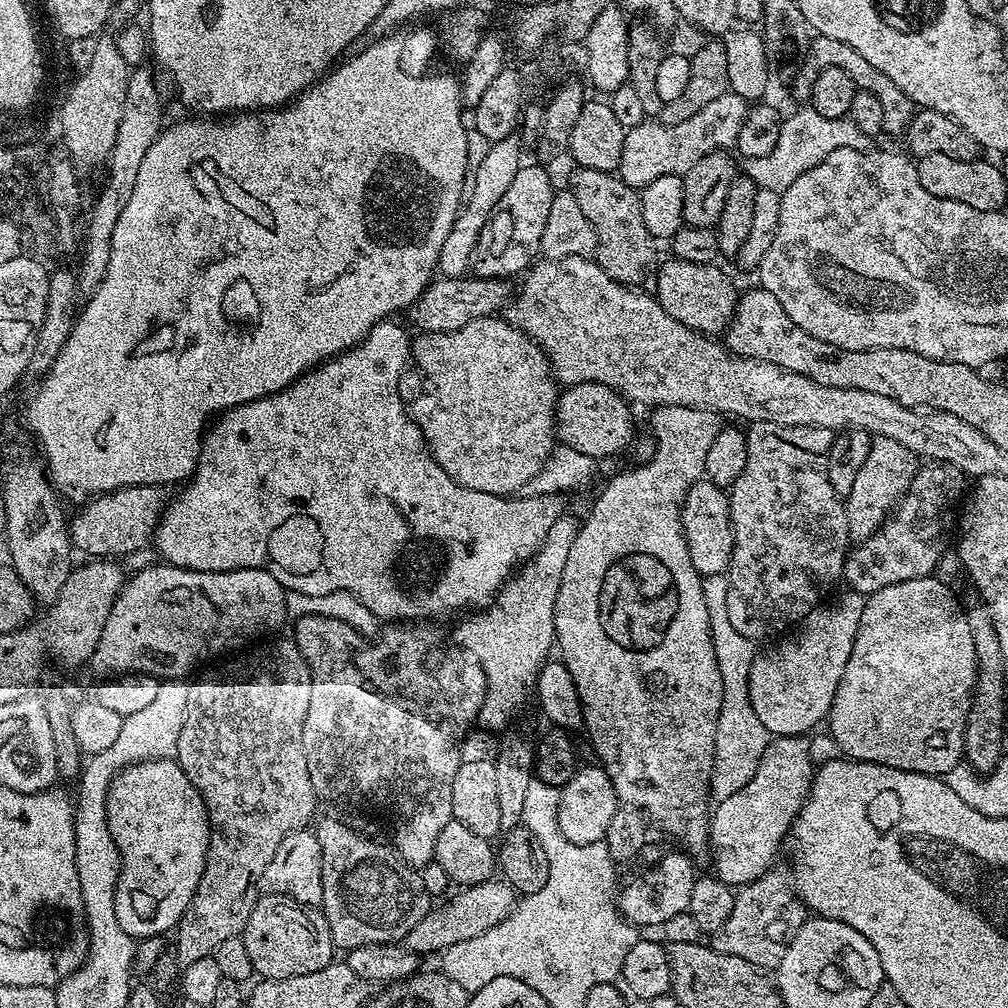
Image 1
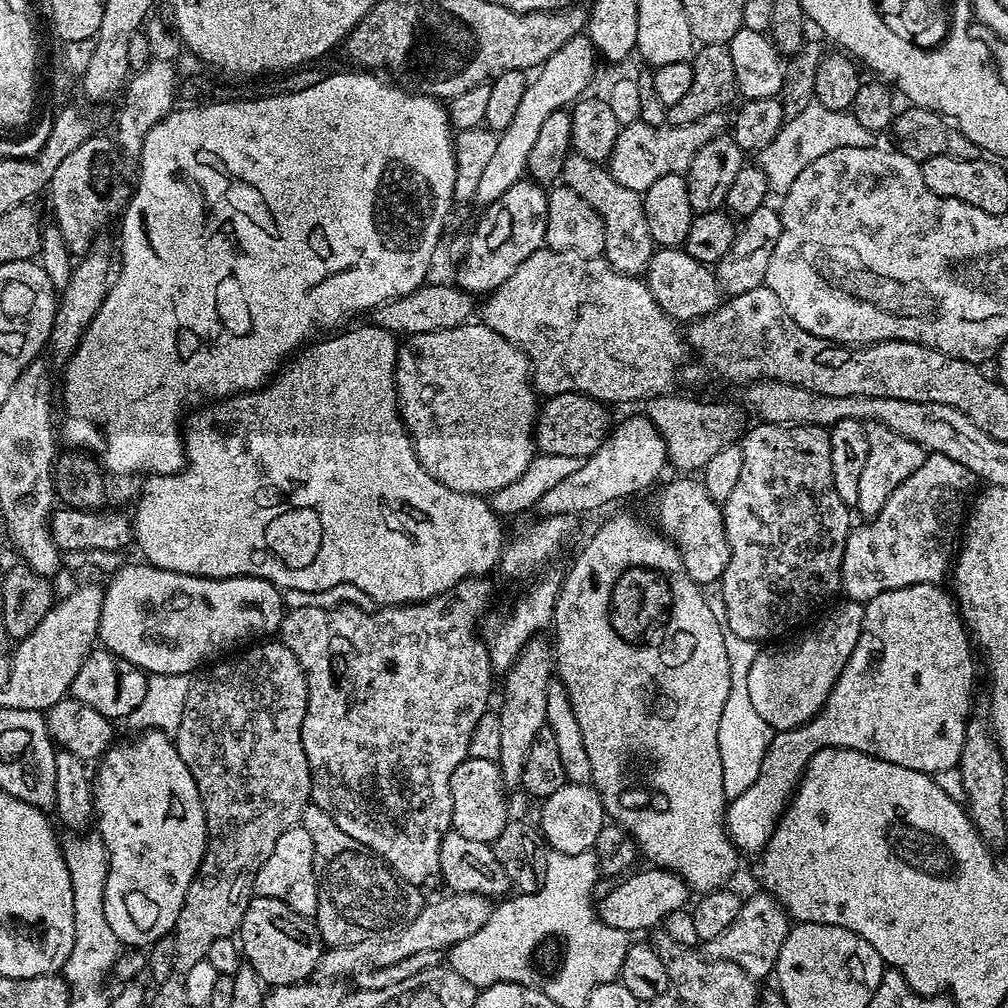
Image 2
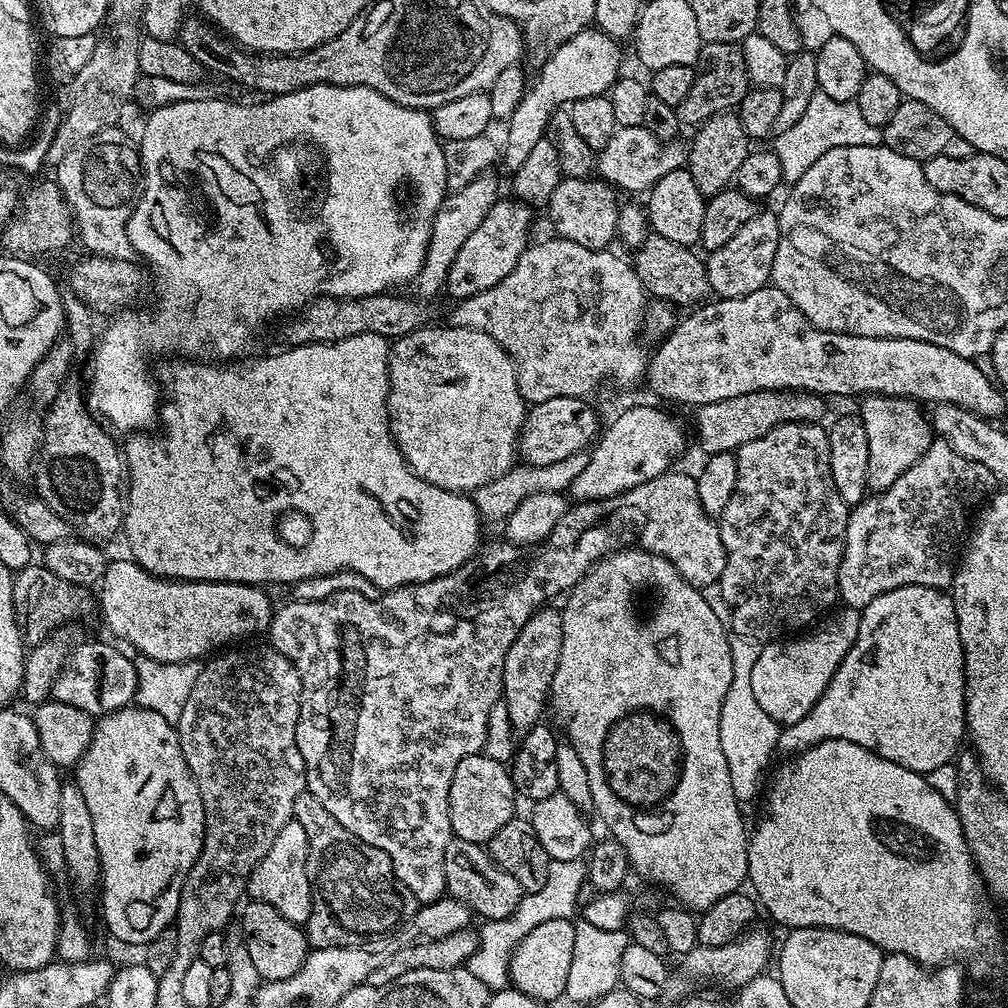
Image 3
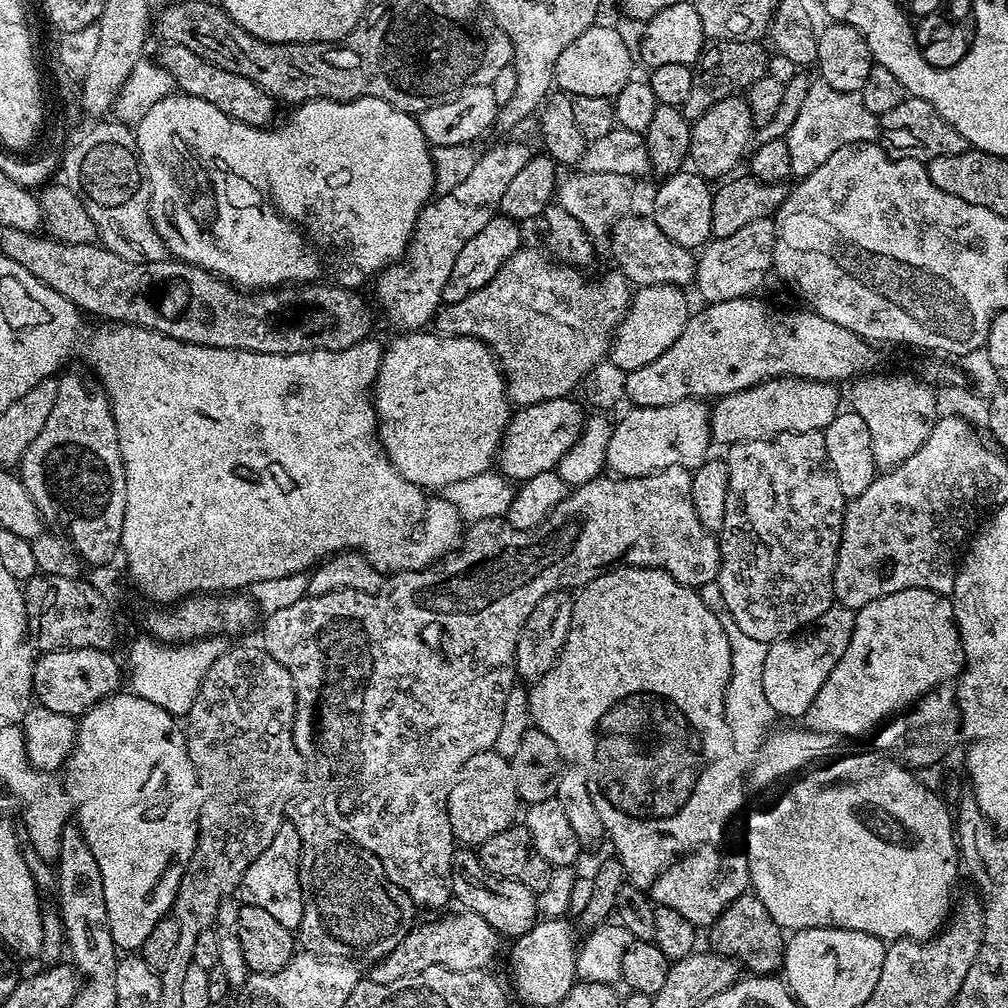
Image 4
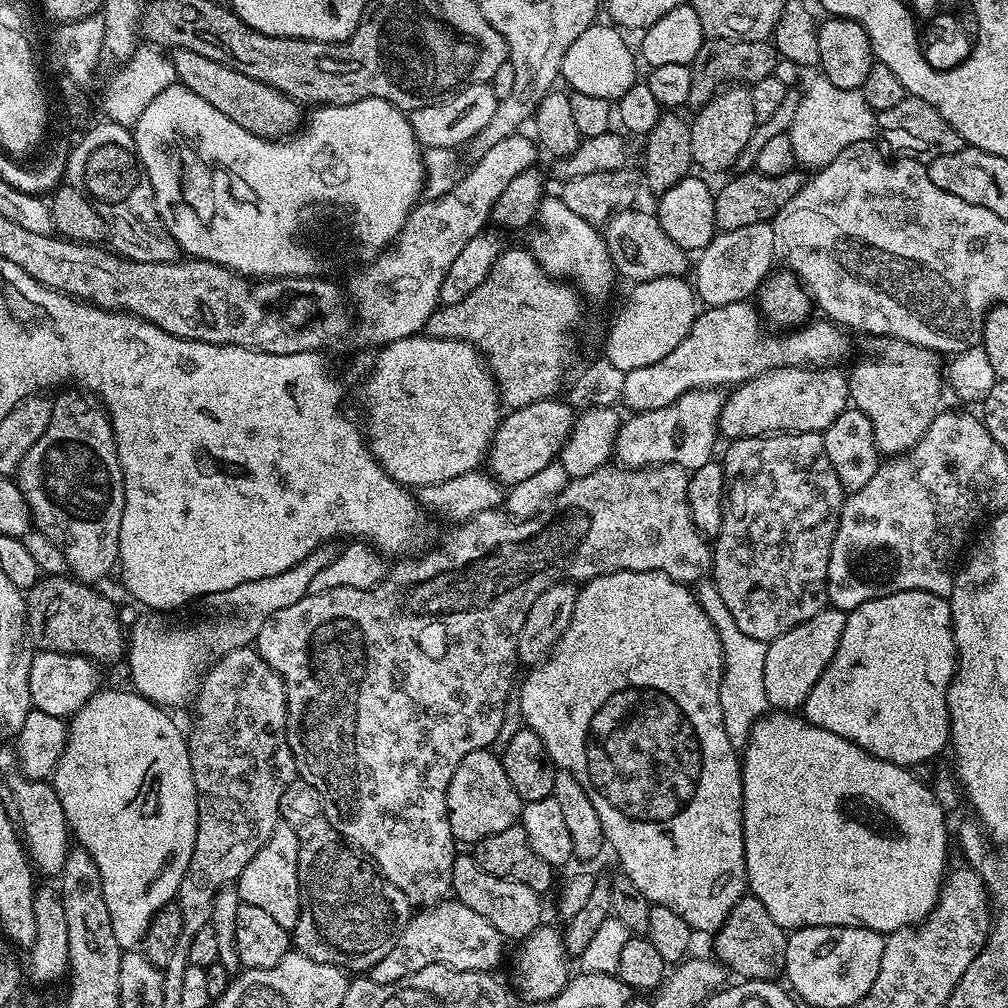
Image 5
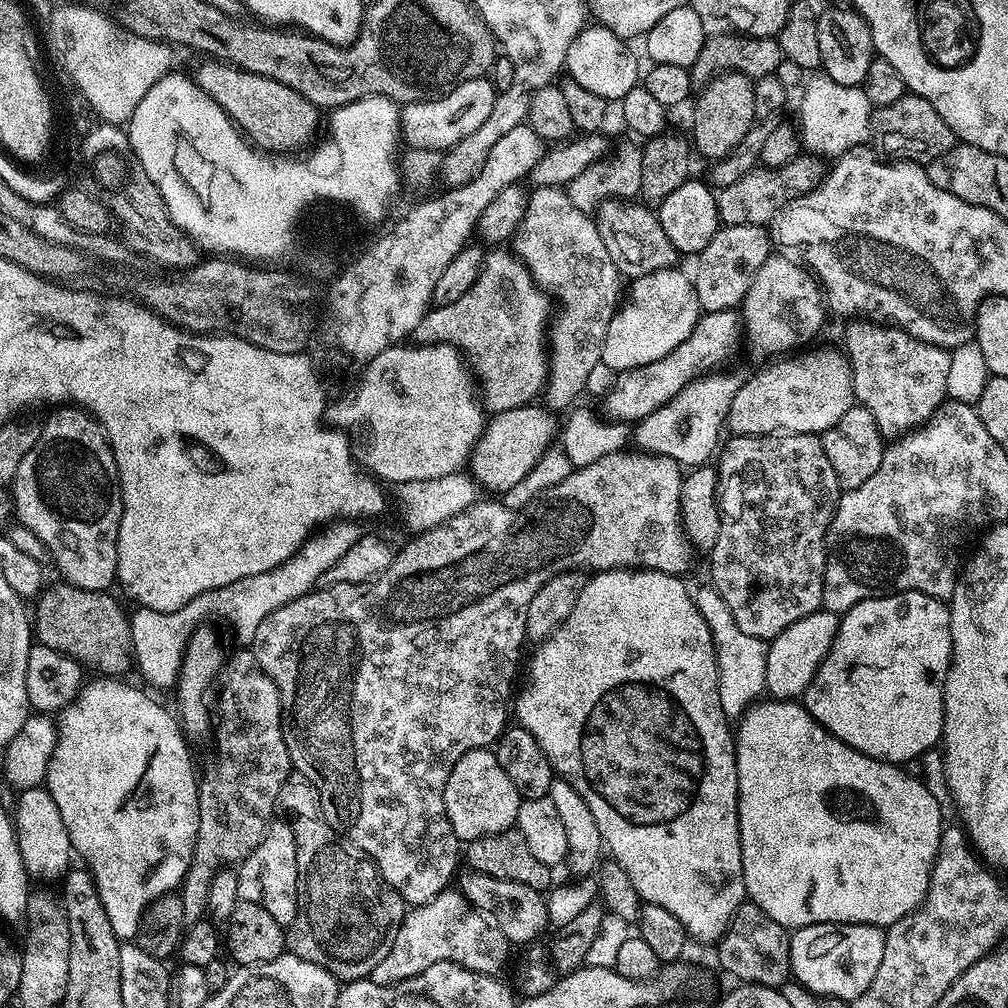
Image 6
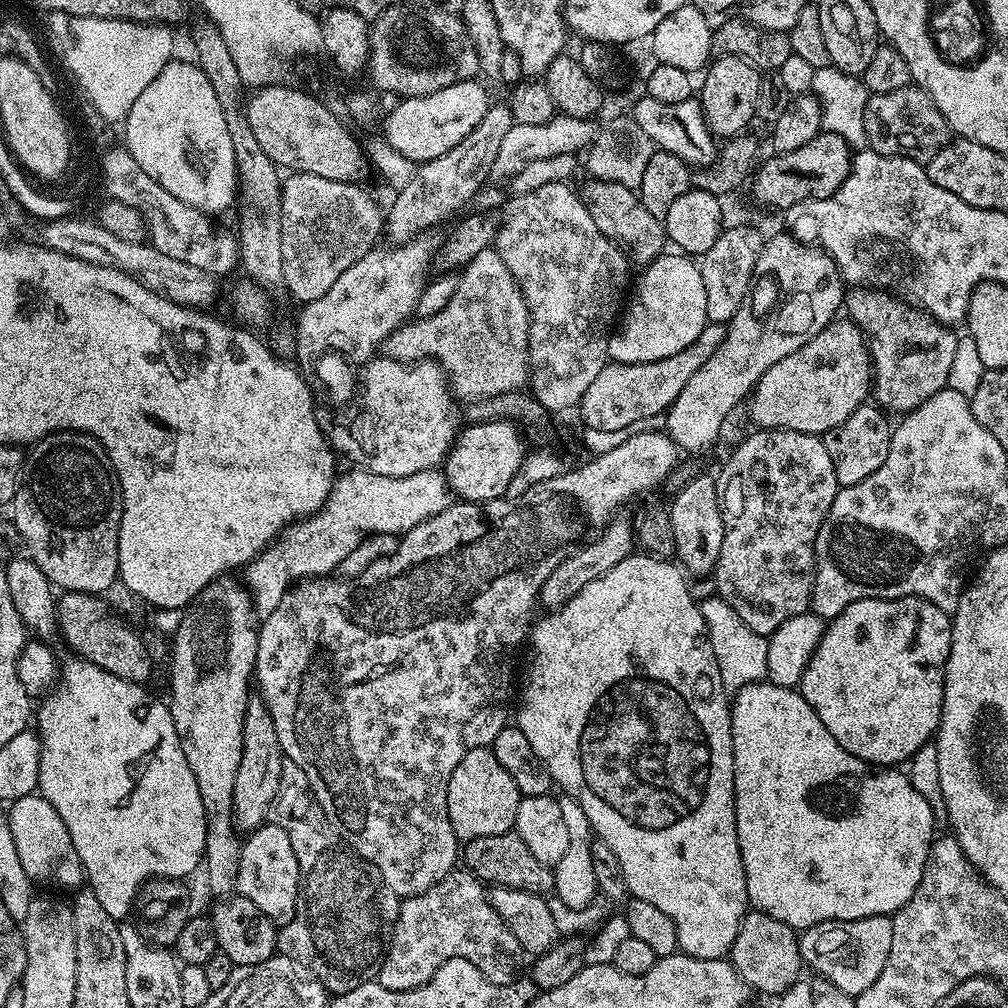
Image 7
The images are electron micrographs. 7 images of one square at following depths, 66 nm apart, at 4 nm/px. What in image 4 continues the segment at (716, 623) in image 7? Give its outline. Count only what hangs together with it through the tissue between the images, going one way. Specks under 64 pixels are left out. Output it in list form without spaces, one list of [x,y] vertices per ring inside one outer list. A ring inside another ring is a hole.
[[[716,580],[706,582],[698,591],[702,602],[706,602],[706,606],[710,606],[710,614],[714,614],[718,618],[718,622],[722,622],[722,630],[726,630],[726,642],[730,642],[732,673],[726,686],[724,717],[730,734],[730,742],[734,746],[734,754],[741,761],[748,762],[755,757],[762,737],[773,727],[772,707],[768,705],[760,689],[760,671],[768,653],[768,645],[758,642],[758,638],[749,638],[748,635],[742,634],[742,630],[738,630],[738,622],[734,622]]]

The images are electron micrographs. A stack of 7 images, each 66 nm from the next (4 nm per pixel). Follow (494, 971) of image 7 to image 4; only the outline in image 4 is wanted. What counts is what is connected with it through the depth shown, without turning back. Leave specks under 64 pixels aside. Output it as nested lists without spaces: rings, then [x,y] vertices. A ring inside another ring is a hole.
[[[456,910],[453,916],[444,916],[441,920],[432,920],[429,924],[413,927],[404,937],[395,952],[383,957],[370,972],[374,982],[384,984],[388,980],[397,980],[399,976],[418,974],[430,970],[430,966],[443,966],[450,970],[481,970],[489,967],[488,963],[496,956],[498,934],[488,925],[486,918],[465,910]]]

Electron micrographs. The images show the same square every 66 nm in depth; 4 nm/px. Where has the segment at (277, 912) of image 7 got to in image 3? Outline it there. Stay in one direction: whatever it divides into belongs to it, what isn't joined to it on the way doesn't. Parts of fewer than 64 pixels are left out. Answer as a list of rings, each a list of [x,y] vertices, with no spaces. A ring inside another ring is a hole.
[[[290,819],[282,830],[278,830],[278,838],[274,838],[274,846],[266,850],[262,862],[250,874],[247,895],[252,900],[262,902],[266,906],[274,906],[282,918],[304,926],[312,913],[312,884],[308,880],[308,843],[306,830],[298,826],[296,820]]]

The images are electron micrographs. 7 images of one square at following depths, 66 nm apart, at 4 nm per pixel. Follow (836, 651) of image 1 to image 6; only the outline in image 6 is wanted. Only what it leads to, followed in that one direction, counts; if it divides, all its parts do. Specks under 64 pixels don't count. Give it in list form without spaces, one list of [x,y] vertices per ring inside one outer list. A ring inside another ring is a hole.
[[[821,610],[814,614],[806,614],[806,618],[798,618],[798,622],[794,622],[794,626],[786,626],[786,630],[782,630],[782,634],[778,634],[770,641],[766,654],[764,687],[771,699],[795,701],[797,698],[803,697],[822,658],[826,658],[826,654],[830,650],[830,646],[838,634],[839,625],[840,616],[837,613]]]

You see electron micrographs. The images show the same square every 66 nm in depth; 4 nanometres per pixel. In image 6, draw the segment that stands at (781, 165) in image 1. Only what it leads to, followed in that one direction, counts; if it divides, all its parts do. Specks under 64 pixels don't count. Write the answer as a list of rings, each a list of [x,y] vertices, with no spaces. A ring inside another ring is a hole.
[[[816,70],[805,79],[803,90],[805,93],[802,96],[798,122],[801,141],[809,151],[820,156],[838,158],[842,153],[867,143],[871,137],[873,109],[863,87],[844,86],[842,83],[835,82],[823,71]]]

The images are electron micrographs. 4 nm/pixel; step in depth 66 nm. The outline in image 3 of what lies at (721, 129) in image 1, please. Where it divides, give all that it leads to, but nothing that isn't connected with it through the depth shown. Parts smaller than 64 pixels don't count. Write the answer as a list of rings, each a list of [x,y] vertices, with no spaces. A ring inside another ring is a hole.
[[[643,126],[617,127],[616,132],[610,134],[610,142],[598,149],[599,179],[621,193],[647,193],[656,185],[658,178],[666,178],[666,174],[685,167],[688,148],[680,143],[679,139],[659,140],[649,128]]]

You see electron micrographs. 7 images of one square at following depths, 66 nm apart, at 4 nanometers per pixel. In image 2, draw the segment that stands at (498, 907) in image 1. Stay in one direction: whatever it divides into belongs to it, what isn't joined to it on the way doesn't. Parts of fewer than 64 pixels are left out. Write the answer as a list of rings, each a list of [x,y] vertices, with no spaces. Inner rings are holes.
[[[447,893],[446,896],[428,904],[425,903],[414,919],[397,934],[383,938],[368,938],[366,942],[358,942],[345,948],[329,947],[320,957],[319,975],[324,978],[351,977],[361,967],[363,960],[372,960],[373,967],[393,965],[412,954],[426,952],[442,952],[450,949],[466,938],[472,937],[490,918],[494,904],[491,899],[478,893]],[[357,967],[357,968],[356,968]],[[356,968],[356,969],[355,969]],[[353,971],[353,972],[352,972]],[[352,972],[352,973],[351,973]]]

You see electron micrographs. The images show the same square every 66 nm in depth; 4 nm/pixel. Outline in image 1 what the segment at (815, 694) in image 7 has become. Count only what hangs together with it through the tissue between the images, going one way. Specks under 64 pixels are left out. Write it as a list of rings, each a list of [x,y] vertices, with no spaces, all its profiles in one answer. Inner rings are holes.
[[[930,575],[886,586],[865,599],[854,650],[826,717],[827,735],[834,738],[845,757],[938,777],[961,763],[976,663],[965,605],[952,592]],[[804,736],[769,739],[758,770],[754,770],[754,778],[750,778],[738,794],[730,794],[730,798],[719,801],[711,809],[708,842],[716,879],[729,886],[743,886],[762,878],[762,874],[773,867],[776,850],[783,840],[785,843],[804,805],[808,760],[810,744]]]

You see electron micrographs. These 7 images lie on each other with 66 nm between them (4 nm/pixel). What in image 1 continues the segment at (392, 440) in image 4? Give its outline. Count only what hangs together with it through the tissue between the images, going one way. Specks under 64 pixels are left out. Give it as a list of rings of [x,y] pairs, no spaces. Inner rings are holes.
[[[487,316],[478,318],[478,322],[470,322],[470,326],[462,326],[462,330],[426,332],[417,335],[412,340],[411,359],[420,367],[421,374],[428,381],[424,384],[425,392],[413,404],[411,401],[410,415],[419,426],[420,433],[424,435],[428,450],[438,462],[438,466],[442,466],[442,470],[446,470],[446,474],[450,474],[450,478],[454,478],[454,482],[458,482],[470,490],[506,497],[511,497],[523,490],[530,480],[542,470],[547,456],[551,454],[554,447],[554,413],[558,399],[558,384],[549,369],[548,358],[544,355],[544,351],[525,332],[513,327],[510,322],[496,316]]]

